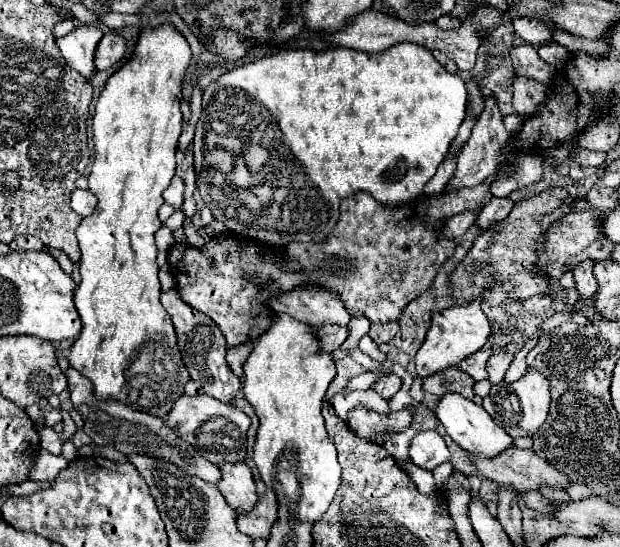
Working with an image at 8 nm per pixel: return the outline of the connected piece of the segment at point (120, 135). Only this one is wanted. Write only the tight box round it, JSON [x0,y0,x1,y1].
[70,24,190,418]

